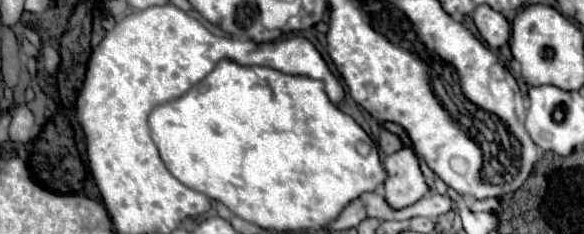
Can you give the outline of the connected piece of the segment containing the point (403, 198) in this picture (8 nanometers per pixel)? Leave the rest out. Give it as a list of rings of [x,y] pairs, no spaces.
[[[409,148],[387,156],[383,160],[383,168],[387,172],[383,198],[393,210],[407,208],[429,192],[429,186],[419,170],[419,160]]]

